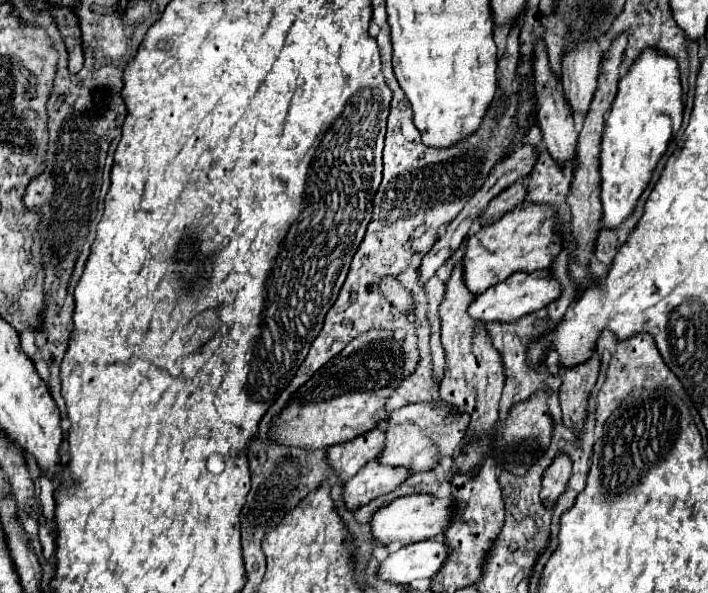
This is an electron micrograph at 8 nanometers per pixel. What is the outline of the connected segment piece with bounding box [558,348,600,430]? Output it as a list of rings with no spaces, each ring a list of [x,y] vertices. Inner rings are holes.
[[[594,348],[592,358],[576,364],[576,366],[558,366],[558,376],[562,378],[562,386],[558,390],[562,422],[572,430],[580,430],[586,418],[586,400],[590,390],[594,388],[600,366],[598,348]]]

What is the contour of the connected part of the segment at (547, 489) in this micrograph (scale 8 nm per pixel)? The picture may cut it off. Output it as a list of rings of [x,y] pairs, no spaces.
[[[558,454],[548,470],[542,476],[542,500],[546,506],[552,506],[558,496],[566,490],[566,482],[572,472],[572,460],[568,454]]]

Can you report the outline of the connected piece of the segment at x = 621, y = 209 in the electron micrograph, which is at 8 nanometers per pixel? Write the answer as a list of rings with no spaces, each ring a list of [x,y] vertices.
[[[648,50],[638,58],[638,62],[634,62],[634,68],[622,76],[602,136],[600,202],[604,208],[602,222],[606,228],[620,226],[632,216],[658,160],[664,156],[668,142],[674,136],[674,130],[680,130],[682,110],[678,64],[656,50]]]

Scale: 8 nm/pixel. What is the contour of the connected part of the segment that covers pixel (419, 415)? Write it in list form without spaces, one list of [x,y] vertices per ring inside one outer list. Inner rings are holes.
[[[420,402],[396,408],[386,418],[384,450],[378,454],[376,462],[392,468],[406,468],[410,474],[430,470],[438,464],[440,456],[452,456],[454,450],[460,448],[468,422],[466,414],[456,414],[444,404]]]

